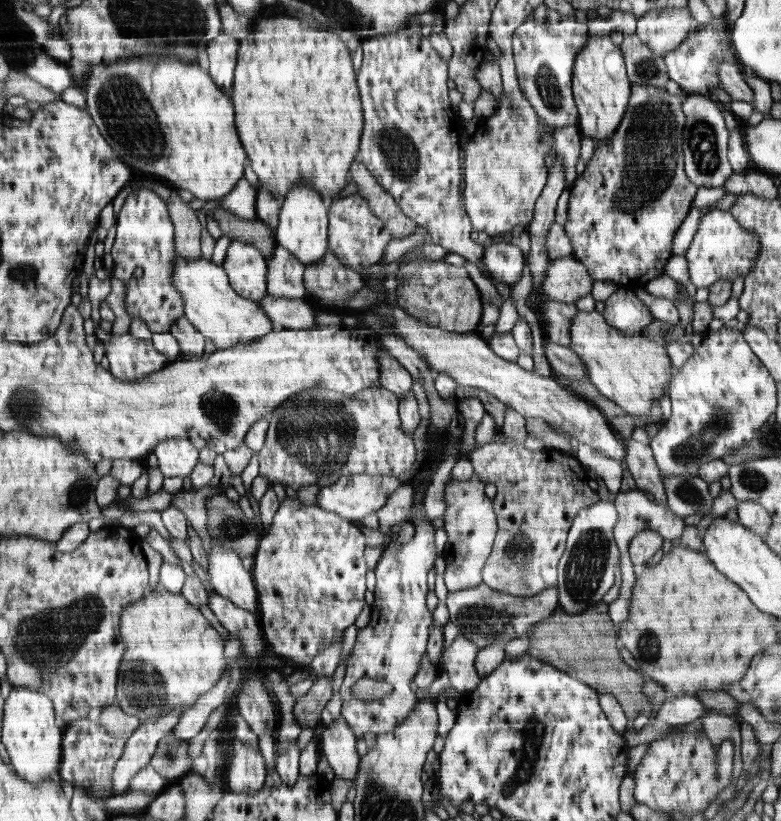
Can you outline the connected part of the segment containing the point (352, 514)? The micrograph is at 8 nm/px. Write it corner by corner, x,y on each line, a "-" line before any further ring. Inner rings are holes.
352,474
340,477
335,483
330,486
320,488
317,494
316,506
322,507
326,511
334,511
348,521
360,521
364,516
368,516
370,512
382,509
386,502
392,497
394,492
404,483
398,481
398,477
390,475
370,474

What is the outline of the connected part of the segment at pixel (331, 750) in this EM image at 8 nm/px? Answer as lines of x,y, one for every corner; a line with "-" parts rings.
341,716
322,732
319,739
320,753
326,756
336,777
356,780
360,768
360,754
356,749
356,741
351,727

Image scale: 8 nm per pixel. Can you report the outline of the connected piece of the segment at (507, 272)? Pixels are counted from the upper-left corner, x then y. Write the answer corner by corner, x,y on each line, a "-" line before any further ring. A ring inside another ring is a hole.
494,242
483,248
482,264
490,278
513,287
520,280
526,264
524,254
510,242

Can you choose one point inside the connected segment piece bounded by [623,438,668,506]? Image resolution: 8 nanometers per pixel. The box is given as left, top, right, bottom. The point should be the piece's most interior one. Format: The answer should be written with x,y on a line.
639,456

